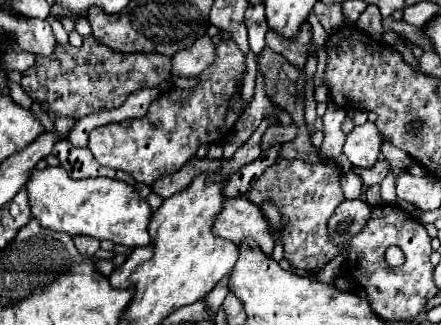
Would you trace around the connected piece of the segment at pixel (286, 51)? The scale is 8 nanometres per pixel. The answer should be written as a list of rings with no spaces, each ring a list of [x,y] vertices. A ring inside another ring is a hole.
[[[303,23],[303,27],[299,29],[299,33],[293,39],[285,39],[271,29],[267,31],[267,45],[299,69],[305,67],[305,63],[307,63],[311,41],[313,41],[313,35],[311,35],[311,25],[309,23]]]

